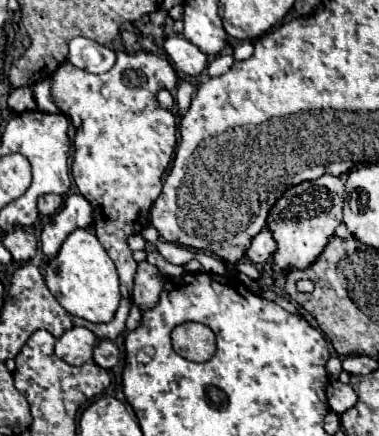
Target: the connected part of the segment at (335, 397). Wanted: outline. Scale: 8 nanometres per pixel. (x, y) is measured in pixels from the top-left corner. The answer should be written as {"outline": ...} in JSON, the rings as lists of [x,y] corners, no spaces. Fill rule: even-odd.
{"outline":[[[332,380],[326,388],[326,398],[328,398],[328,406],[336,412],[336,414],[342,414],[346,412],[348,408],[352,408],[358,400],[356,392],[348,386],[348,384],[342,384],[338,380]]]}

